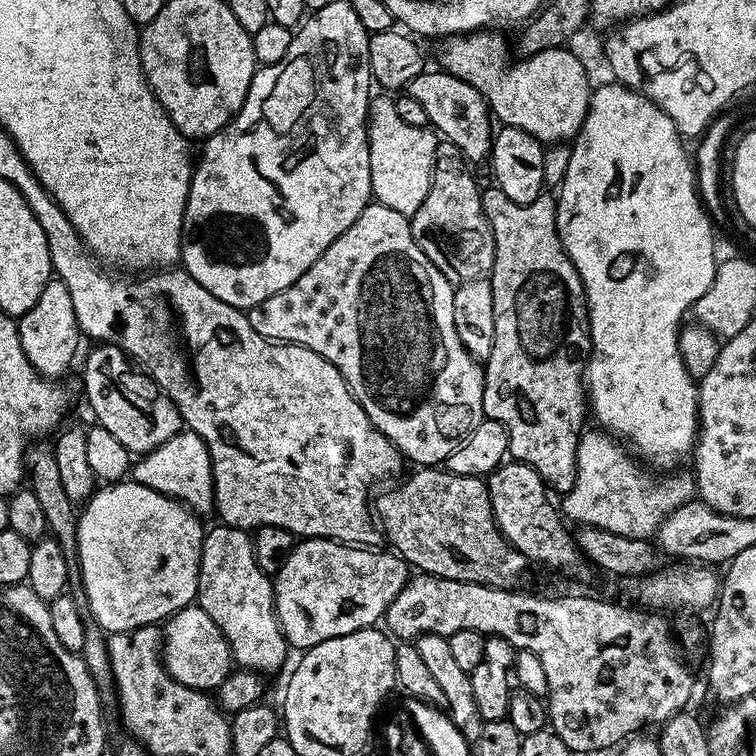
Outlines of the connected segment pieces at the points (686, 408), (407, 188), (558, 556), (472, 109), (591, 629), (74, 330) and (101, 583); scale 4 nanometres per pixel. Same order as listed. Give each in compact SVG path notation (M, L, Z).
M619 82L611 83L604 84L601 88L599 85L593 91L592 104L588 107L584 125L580 127L580 132L571 141L570 166L566 166L566 178L558 186L560 196L558 195L556 200L556 229L566 254L572 259L582 278L584 297L588 300L588 329L592 339L592 352L588 356L588 363L584 366L584 387L591 419L593 416L600 423L597 425L603 431L615 436L625 445L631 446L634 452L634 447L636 447L635 455L641 461L660 464L666 467L664 469L672 470L680 466L675 466L675 464L680 464L687 456L689 459L693 455L696 447L696 433L700 426L698 384L684 365L684 359L680 353L680 330L686 320L684 315L689 315L693 305L699 302L714 282L718 265L716 244L712 241L712 225L714 224L698 195L697 173L694 171L693 161L691 159L688 161L688 156L684 153L685 141L680 131L674 126L674 122L658 105L635 92L633 88L625 88Z
M388 94L373 95L368 102L368 149L372 195L379 203L411 217L422 206L432 181L438 136L431 127L419 128L402 122L395 99Z
M505 462L487 477L488 497L496 524L508 541L533 565L545 564L560 572L576 572L582 565L582 553L575 535L562 519L559 507L552 505L553 497L543 478L530 466L519 462Z
M425 70L422 74L418 74L418 78L414 78L414 82L408 84L407 95L413 96L415 101L422 105L426 110L429 125L443 139L454 142L454 146L462 150L465 160L487 161L492 150L494 135L488 101L481 92L474 90L474 86L470 86L470 82L462 82L462 78L454 78L454 74L443 70L435 71Z
M416 574L409 578L406 586L402 586L402 590L398 590L398 598L394 598L394 602L390 602L386 613L386 621L388 620L386 628L393 637L399 638L404 642L415 641L416 637L422 634L442 634L443 636L450 637L458 634L458 630L478 630L484 633L485 636L501 636L502 638L506 638L506 642L510 642L517 650L530 650L530 654L535 654L542 662L542 667L546 670L546 682L548 683L551 703L553 705L555 705L554 703L560 704L560 712L556 712L556 710L549 711L548 724L551 731L556 732L558 738L562 738L562 742L566 742L566 746L574 754L580 754L580 752L600 752L603 748L614 747L613 749L615 749L617 746L623 745L630 737L639 733L643 729L640 728L643 724L659 726L665 720L669 720L671 716L676 716L679 712L685 711L689 707L688 703L692 700L692 687L695 686L696 680L692 677L691 670L680 661L681 653L674 643L674 632L668 629L667 622L660 617L663 615L655 614L648 610L640 611L635 607L632 607L633 609L623 608L620 604L607 604L606 601L595 600L592 596L564 596L561 600L547 600L544 596L531 596L530 593L524 591L491 588L485 584L458 582L457 580L442 578L441 576Z
M53 278L48 281L42 294L38 294L38 302L34 302L34 306L30 306L30 310L26 310L26 314L19 317L18 327L22 350L26 354L30 366L34 366L34 370L40 376L60 378L60 375L71 366L72 359L75 358L76 351L80 348L80 340L82 341L78 318L74 314L74 301L70 298L70 290L66 290L66 286L61 280Z
M131 478L125 479L123 482L108 482L97 487L83 505L76 522L76 560L78 565L80 564L80 584L84 587L85 598L88 599L88 608L86 604L86 610L90 615L91 623L100 627L105 634L129 632L147 624L159 625L161 622L167 621L169 616L189 607L196 599L198 574L200 573L200 555L202 554L206 531L205 525L200 524L203 524L201 517L190 511L186 505L178 500L170 499L166 494L162 494L150 486L142 486Z

